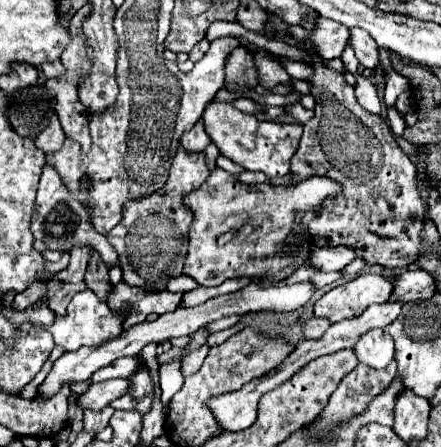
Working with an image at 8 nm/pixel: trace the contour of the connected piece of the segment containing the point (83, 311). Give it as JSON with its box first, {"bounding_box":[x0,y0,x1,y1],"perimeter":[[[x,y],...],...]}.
{"bounding_box":[49,289,125,351],"perimeter":[[[85,289],[71,299],[67,307],[67,315],[55,317],[55,323],[49,329],[57,345],[61,345],[65,351],[77,351],[79,347],[85,347],[85,345],[95,347],[107,339],[113,339],[113,335],[119,335],[123,331],[123,319],[125,319],[123,309],[119,311],[111,309],[107,303],[99,301],[91,289]]]}

